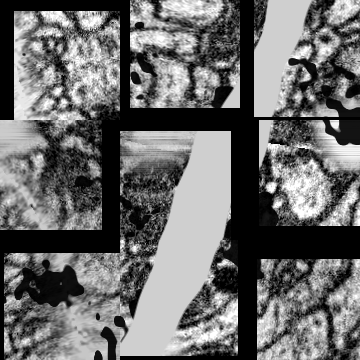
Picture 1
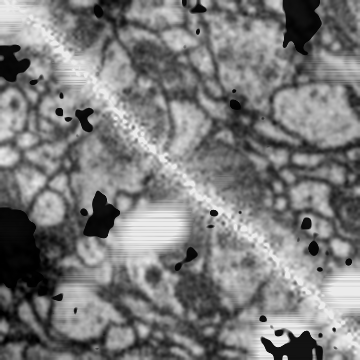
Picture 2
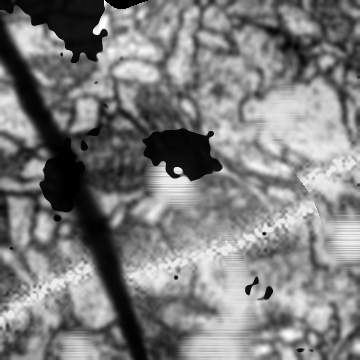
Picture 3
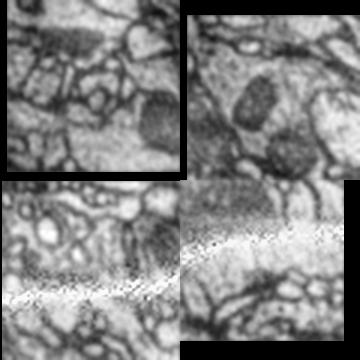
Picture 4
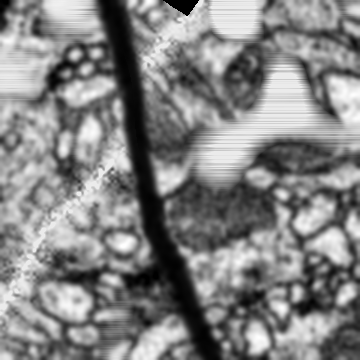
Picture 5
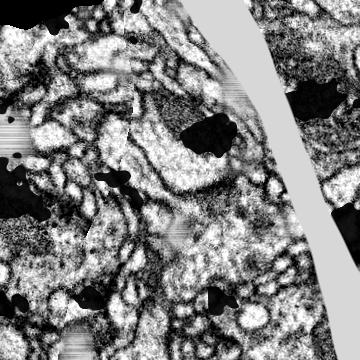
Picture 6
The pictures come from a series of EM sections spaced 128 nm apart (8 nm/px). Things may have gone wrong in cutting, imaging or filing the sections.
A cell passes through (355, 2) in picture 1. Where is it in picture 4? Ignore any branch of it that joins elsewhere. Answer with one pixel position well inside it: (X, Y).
(124, 1)

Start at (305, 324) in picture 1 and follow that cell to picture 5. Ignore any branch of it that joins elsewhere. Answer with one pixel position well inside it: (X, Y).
(66, 299)

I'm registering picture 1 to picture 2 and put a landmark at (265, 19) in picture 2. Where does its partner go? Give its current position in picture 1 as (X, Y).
(85, 37)

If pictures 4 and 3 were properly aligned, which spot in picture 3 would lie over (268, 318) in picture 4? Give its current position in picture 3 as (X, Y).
(266, 359)

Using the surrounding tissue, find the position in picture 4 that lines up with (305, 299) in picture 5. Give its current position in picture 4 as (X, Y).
(315, 278)

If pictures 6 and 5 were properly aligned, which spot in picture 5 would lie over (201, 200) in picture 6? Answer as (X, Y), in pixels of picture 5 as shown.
(190, 215)

